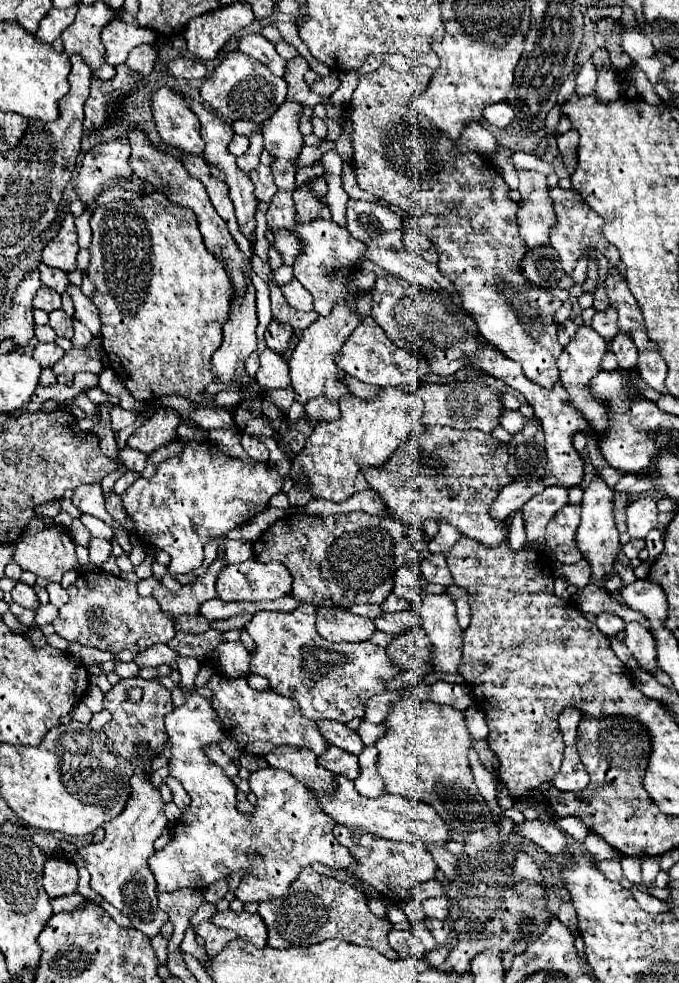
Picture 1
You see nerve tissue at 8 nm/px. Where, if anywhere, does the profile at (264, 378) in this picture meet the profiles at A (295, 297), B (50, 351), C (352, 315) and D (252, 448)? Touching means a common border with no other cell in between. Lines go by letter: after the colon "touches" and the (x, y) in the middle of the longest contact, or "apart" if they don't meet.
A: apart
B: apart
C: touches (288, 372)
D: apart

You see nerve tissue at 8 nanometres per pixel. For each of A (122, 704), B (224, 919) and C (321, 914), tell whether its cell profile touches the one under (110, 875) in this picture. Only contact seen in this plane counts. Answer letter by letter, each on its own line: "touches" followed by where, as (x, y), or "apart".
A: touches (142, 756)
B: apart
C: apart

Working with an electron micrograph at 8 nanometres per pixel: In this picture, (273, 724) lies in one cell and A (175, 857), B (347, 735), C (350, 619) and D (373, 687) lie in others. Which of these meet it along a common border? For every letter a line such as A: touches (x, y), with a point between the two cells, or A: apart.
A: touches (218, 715)
B: touches (322, 734)
C: apart
D: touches (296, 701)

